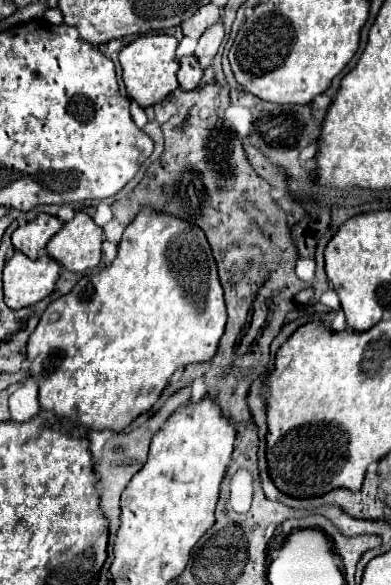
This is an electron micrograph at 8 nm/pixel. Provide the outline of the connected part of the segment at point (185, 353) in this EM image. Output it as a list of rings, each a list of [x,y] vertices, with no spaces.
[[[143,208],[125,228],[113,264],[99,274],[91,274],[89,282],[83,276],[71,292],[51,302],[29,336],[29,378],[39,386],[39,406],[87,430],[121,432],[139,414],[153,408],[177,368],[207,362],[215,356],[225,320],[223,288],[203,230],[181,218]]]

